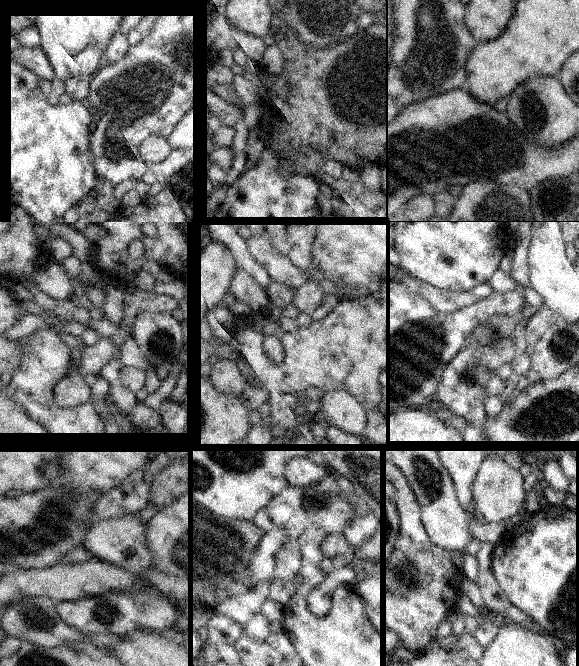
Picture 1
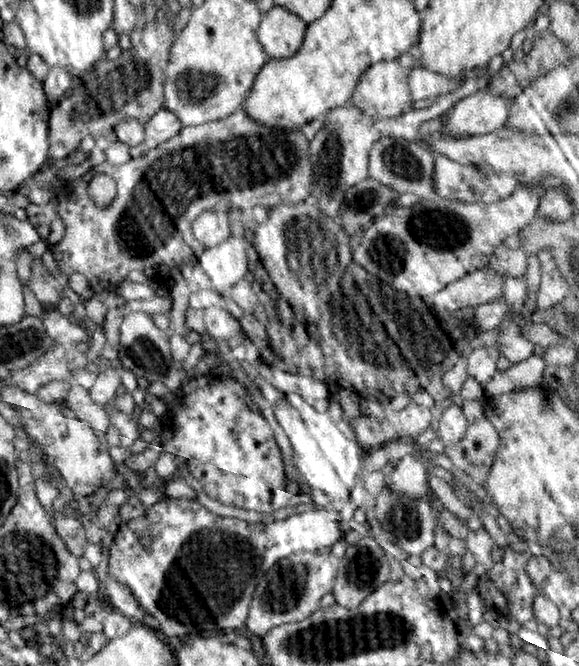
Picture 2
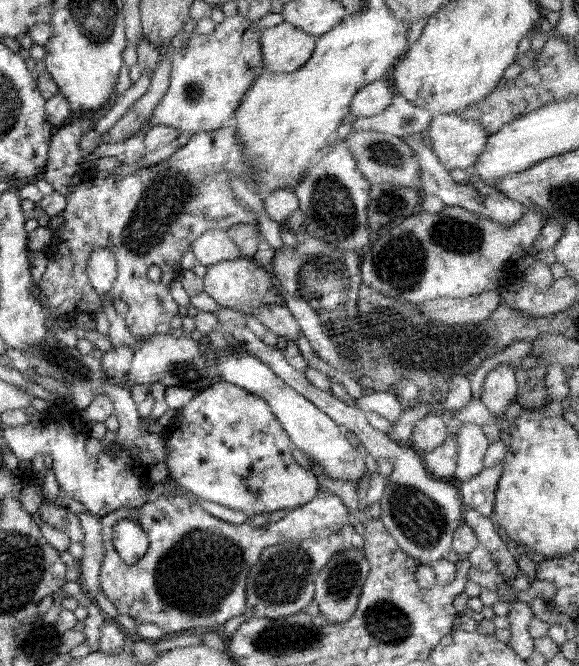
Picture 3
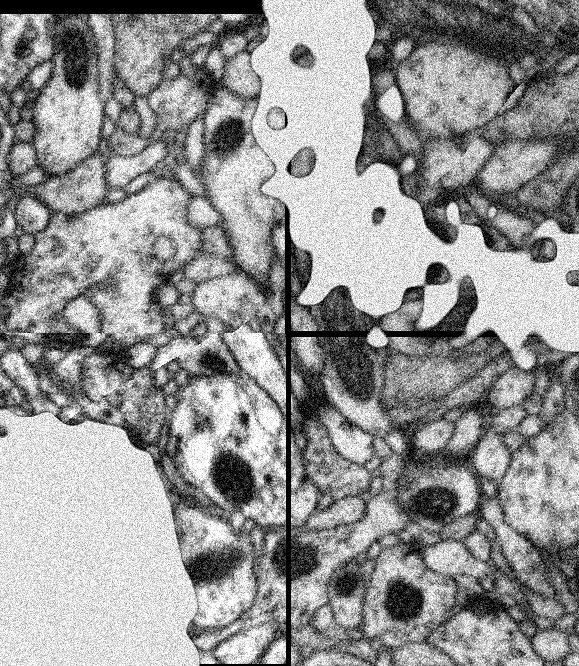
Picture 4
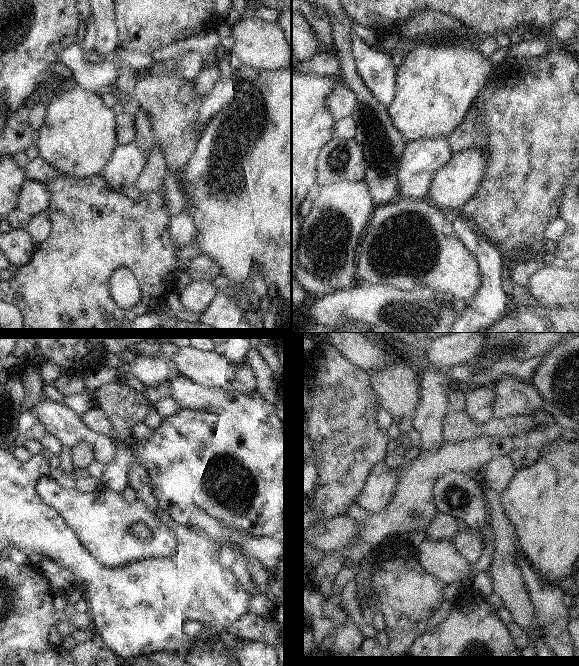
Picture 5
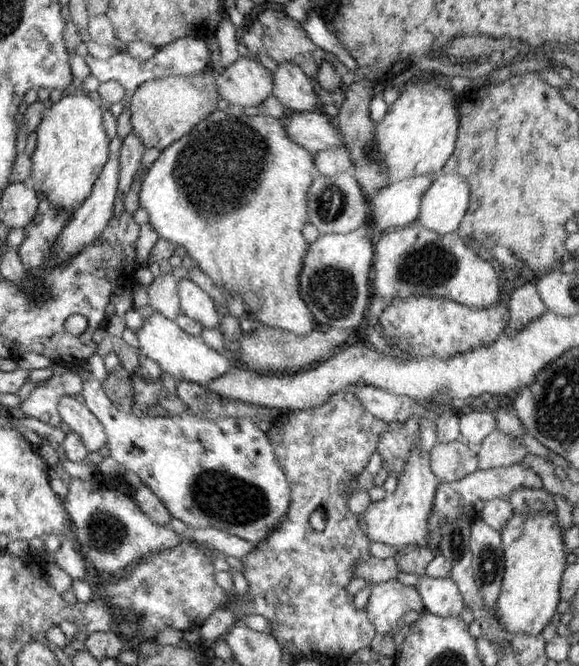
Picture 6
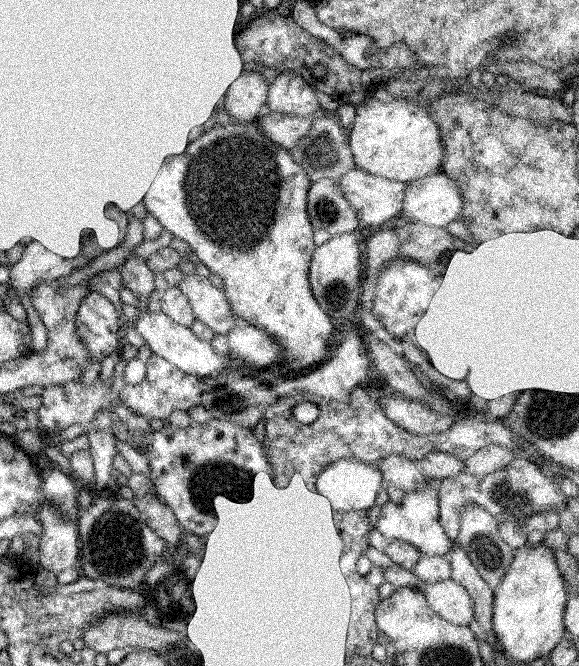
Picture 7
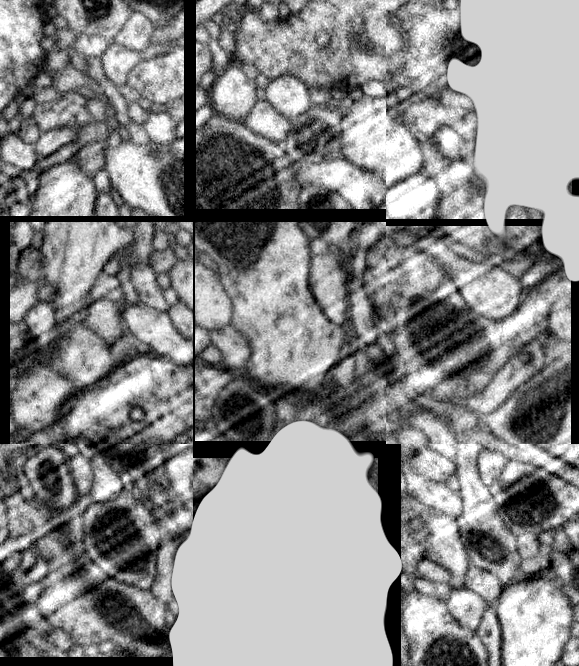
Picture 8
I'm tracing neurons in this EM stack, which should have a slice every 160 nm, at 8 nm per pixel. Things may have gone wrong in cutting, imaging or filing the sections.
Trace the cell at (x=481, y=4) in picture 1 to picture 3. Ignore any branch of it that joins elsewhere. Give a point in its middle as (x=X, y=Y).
(x=286, y=48)

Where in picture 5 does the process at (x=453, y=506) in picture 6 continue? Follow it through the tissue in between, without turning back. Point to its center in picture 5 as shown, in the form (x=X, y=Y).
(x=411, y=509)

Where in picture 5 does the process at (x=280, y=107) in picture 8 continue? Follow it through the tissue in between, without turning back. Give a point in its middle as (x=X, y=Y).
(x=302, y=36)

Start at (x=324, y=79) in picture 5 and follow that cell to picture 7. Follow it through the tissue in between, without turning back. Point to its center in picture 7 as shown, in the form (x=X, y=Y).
(x=238, y=200)

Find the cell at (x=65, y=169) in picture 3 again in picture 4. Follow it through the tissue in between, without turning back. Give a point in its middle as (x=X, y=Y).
(x=33, y=217)

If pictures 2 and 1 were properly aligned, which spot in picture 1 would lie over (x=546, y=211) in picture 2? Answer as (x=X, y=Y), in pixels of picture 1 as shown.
(x=158, y=655)

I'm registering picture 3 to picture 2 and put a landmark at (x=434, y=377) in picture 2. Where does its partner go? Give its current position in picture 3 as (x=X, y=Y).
(x=447, y=383)

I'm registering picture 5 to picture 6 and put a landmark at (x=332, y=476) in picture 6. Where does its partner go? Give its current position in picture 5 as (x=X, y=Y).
(x=345, y=446)

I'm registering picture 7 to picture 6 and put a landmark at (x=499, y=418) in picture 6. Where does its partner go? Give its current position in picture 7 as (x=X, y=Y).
(x=500, y=413)

